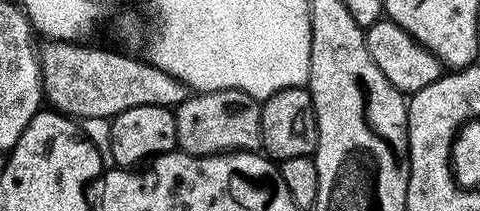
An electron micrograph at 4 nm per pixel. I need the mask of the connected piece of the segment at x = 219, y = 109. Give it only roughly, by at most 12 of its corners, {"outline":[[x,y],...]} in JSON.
{"outline":[[206,90],[178,105],[177,151],[262,148],[262,104]]}

